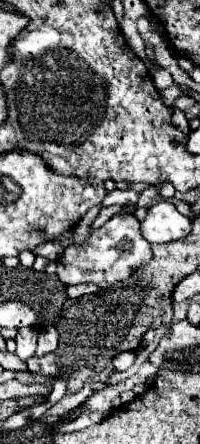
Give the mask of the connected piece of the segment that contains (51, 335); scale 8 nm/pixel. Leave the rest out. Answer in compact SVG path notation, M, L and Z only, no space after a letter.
M44 327L44 331L38 337L36 355L44 355L48 351L56 351L56 347L58 347L58 331L56 331L56 327Z

